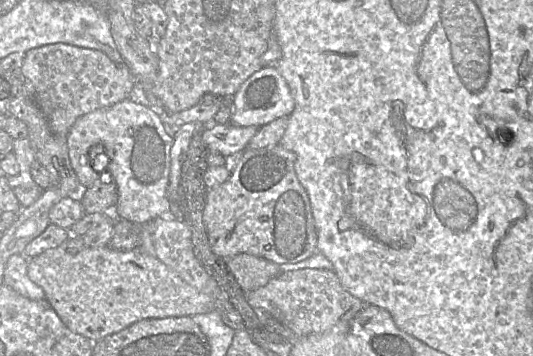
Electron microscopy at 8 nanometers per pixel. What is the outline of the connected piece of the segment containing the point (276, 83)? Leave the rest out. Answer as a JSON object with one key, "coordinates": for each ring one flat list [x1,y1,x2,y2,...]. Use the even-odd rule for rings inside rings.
{"coordinates":[[268,65,245,80,233,95,233,114,230,123,238,126,262,127,277,118,289,117,294,107,295,101,287,82,275,65]]}

